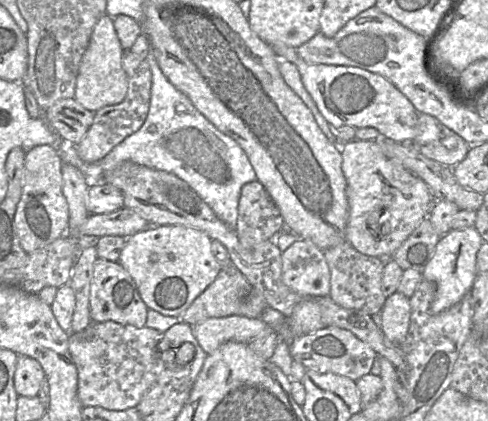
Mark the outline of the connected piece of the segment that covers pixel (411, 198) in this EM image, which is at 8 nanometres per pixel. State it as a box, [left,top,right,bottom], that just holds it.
[341,140,434,259]

